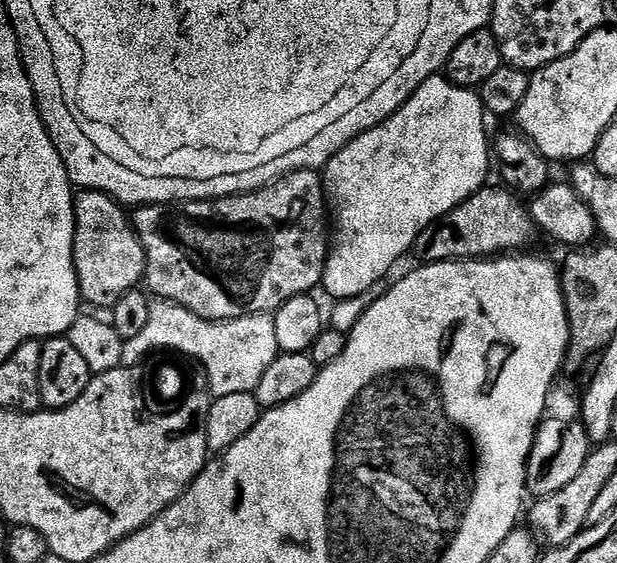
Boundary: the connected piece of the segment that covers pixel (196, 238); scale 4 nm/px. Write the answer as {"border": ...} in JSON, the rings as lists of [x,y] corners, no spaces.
{"border":[[[294,170],[291,174],[277,177],[271,184],[265,184],[260,189],[251,192],[236,192],[231,196],[216,196],[211,200],[198,202],[144,204],[137,210],[140,211],[131,215],[132,227],[136,229],[142,248],[146,252],[144,282],[147,289],[157,299],[178,304],[182,308],[194,312],[194,316],[199,318],[205,318],[211,322],[229,322],[235,318],[250,316],[251,314],[272,314],[282,304],[286,304],[298,296],[303,294],[311,295],[313,293],[312,289],[315,286],[317,289],[323,283],[324,265],[328,259],[330,245],[330,210],[326,205],[324,179],[316,170]]]}

